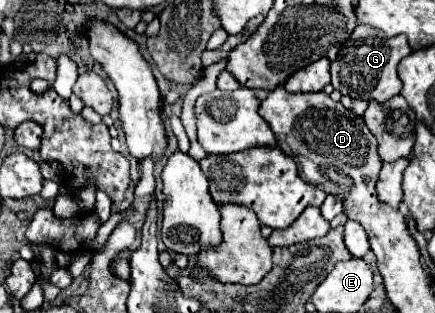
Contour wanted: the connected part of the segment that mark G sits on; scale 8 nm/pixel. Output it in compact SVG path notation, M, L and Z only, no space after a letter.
M356 26L356 30L350 34L350 40L346 40L346 44L342 44L338 58L332 62L332 86L334 90L342 92L344 96L350 98L362 98L366 102L376 100L378 104L388 102L392 96L400 94L402 90L402 82L398 78L398 62L402 58L406 58L412 52L412 48L408 46L406 36L394 36L388 38L384 36L380 30L372 28L372 26Z

